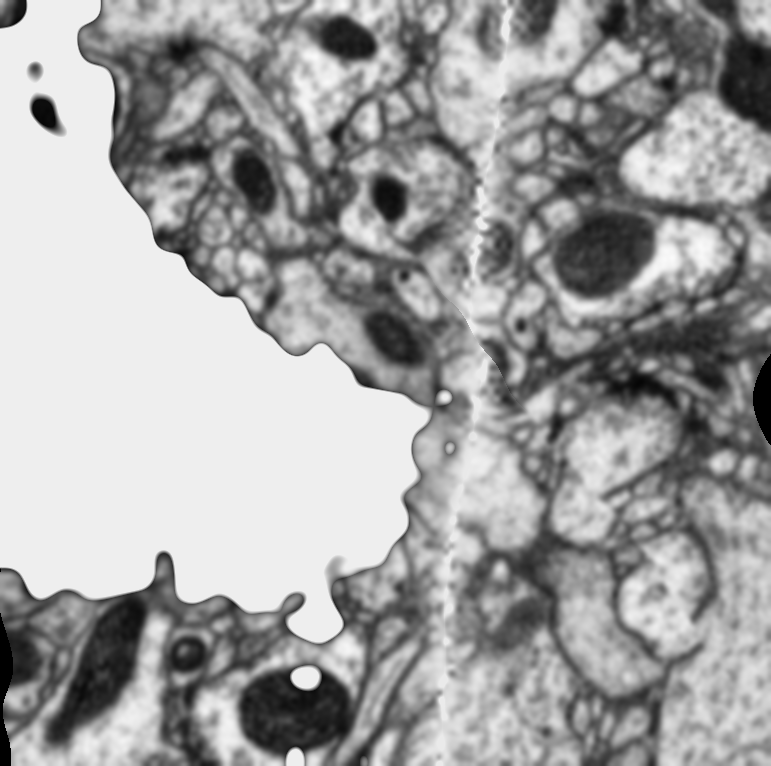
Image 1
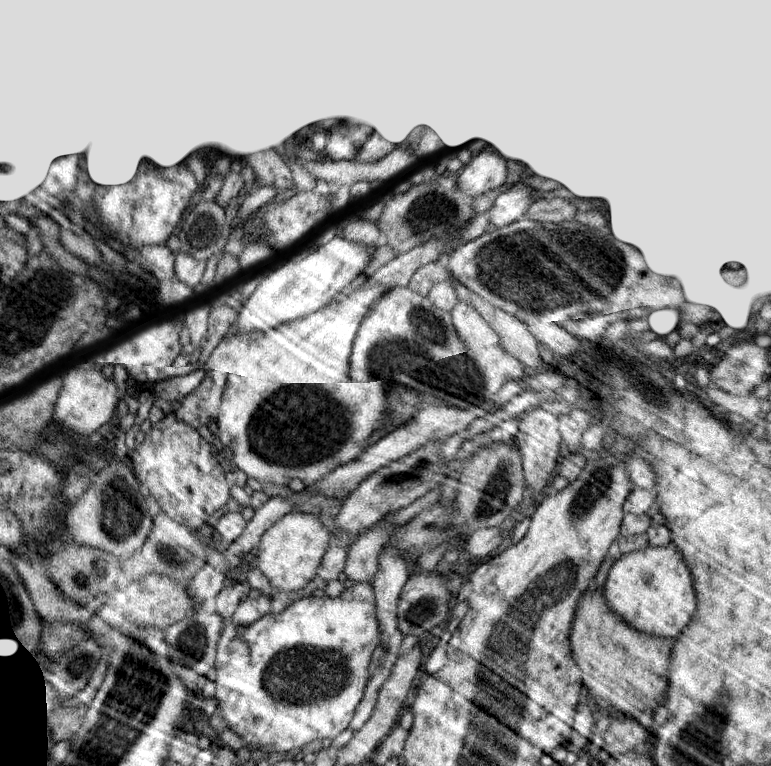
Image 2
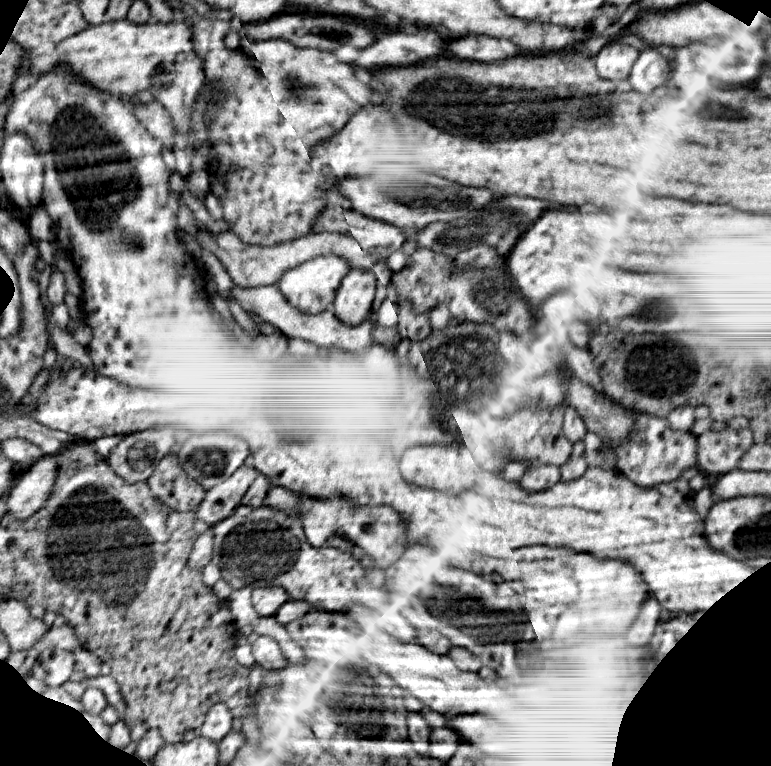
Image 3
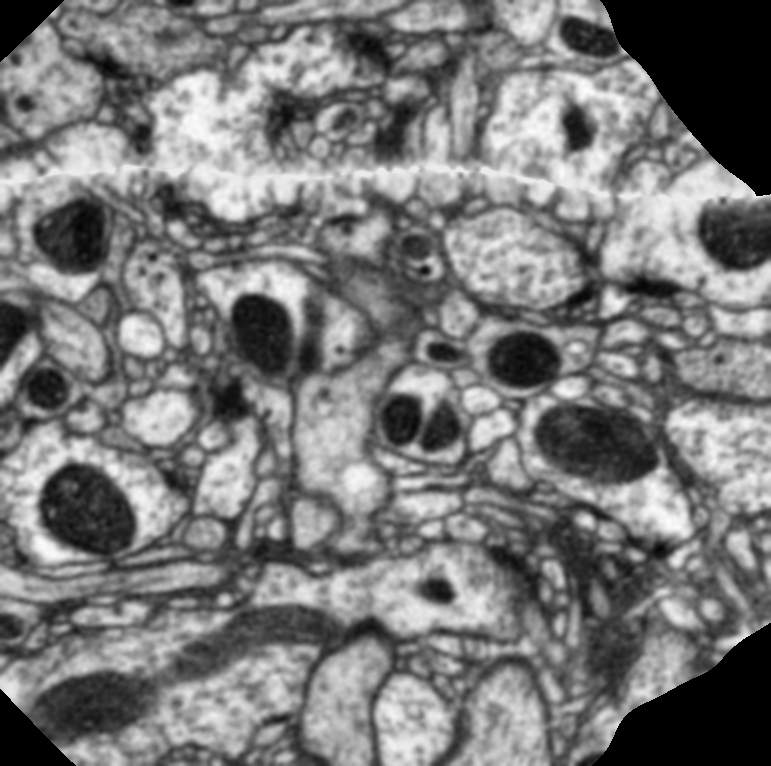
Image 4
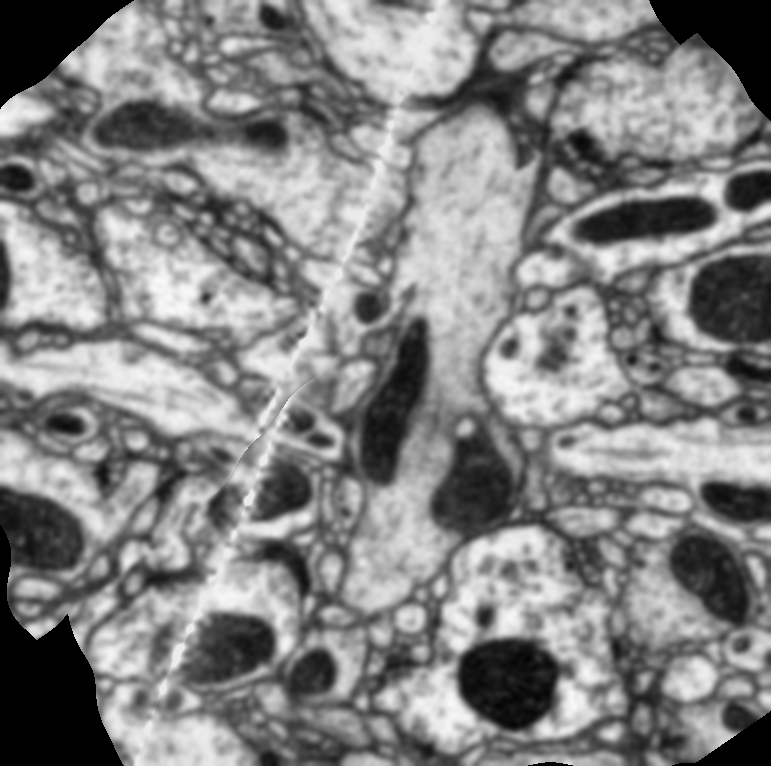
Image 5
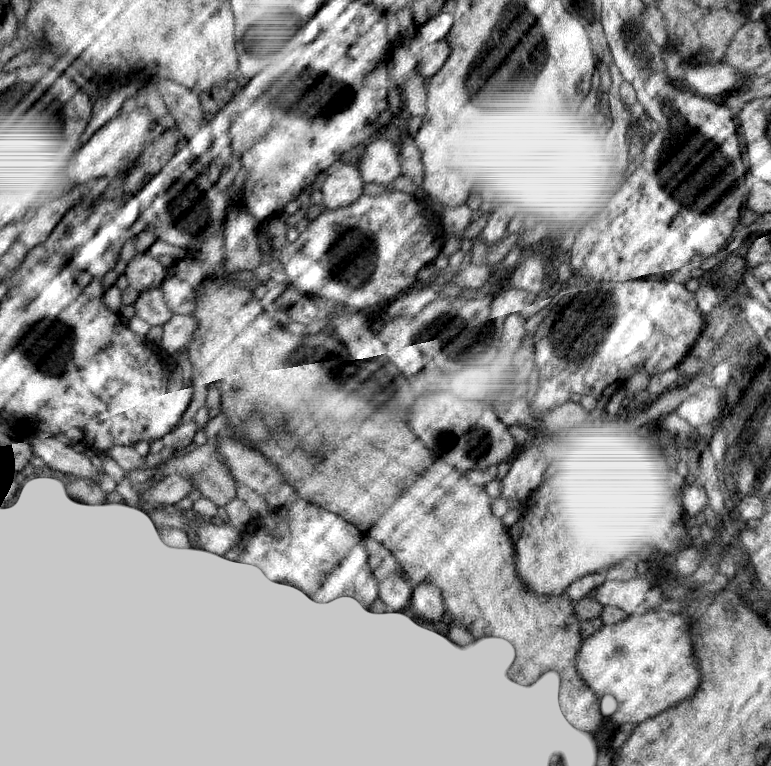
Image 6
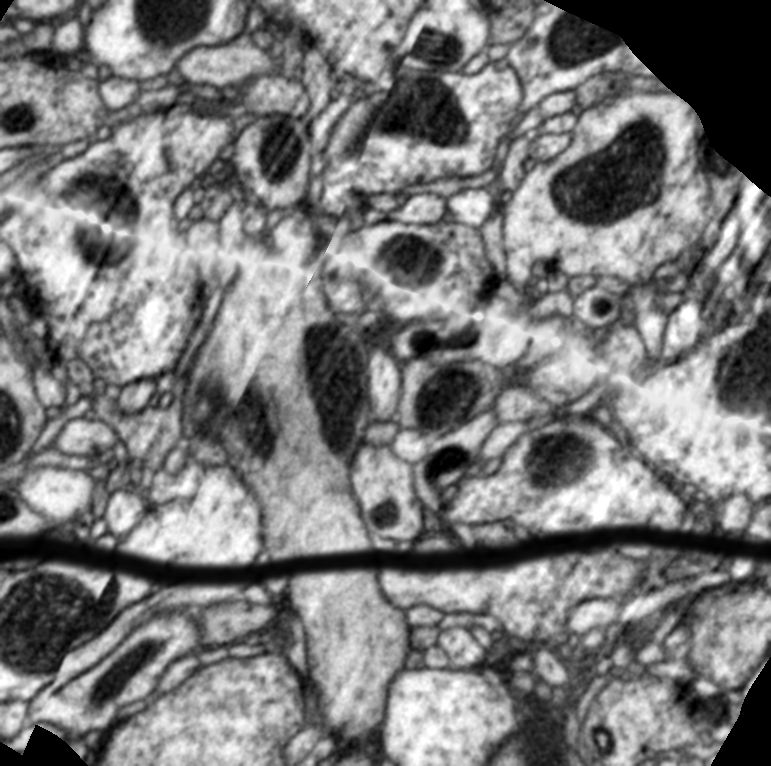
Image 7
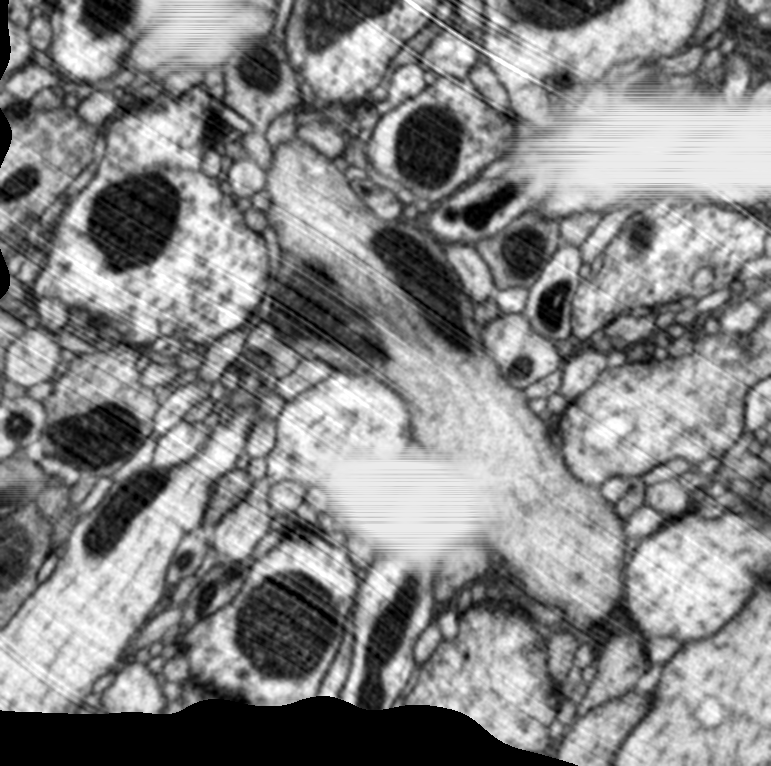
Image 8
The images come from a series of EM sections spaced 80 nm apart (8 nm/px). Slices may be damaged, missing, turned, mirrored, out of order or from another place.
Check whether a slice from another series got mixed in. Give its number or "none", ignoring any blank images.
3

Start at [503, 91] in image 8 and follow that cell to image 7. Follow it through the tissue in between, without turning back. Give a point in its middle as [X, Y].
[492, 230]

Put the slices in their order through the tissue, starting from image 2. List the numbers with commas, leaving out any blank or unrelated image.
2, 4, 1, 6, 7, 8, 5

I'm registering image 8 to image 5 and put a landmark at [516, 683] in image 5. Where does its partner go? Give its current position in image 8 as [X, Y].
[123, 221]

